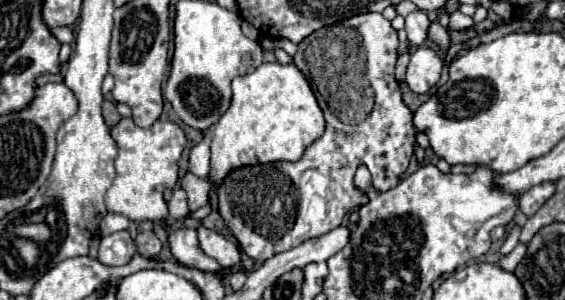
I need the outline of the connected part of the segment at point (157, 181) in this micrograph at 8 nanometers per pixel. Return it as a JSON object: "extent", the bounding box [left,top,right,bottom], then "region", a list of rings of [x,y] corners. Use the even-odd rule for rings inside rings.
{"extent":[106,119,186,223],"region":[[[120,119],[120,123],[112,127],[112,137],[118,145],[118,157],[116,179],[106,193],[106,209],[136,223],[166,219],[168,205],[162,193],[178,183],[178,161],[186,143],[184,131],[172,121],[156,121],[148,129],[142,129],[132,119]]]}

